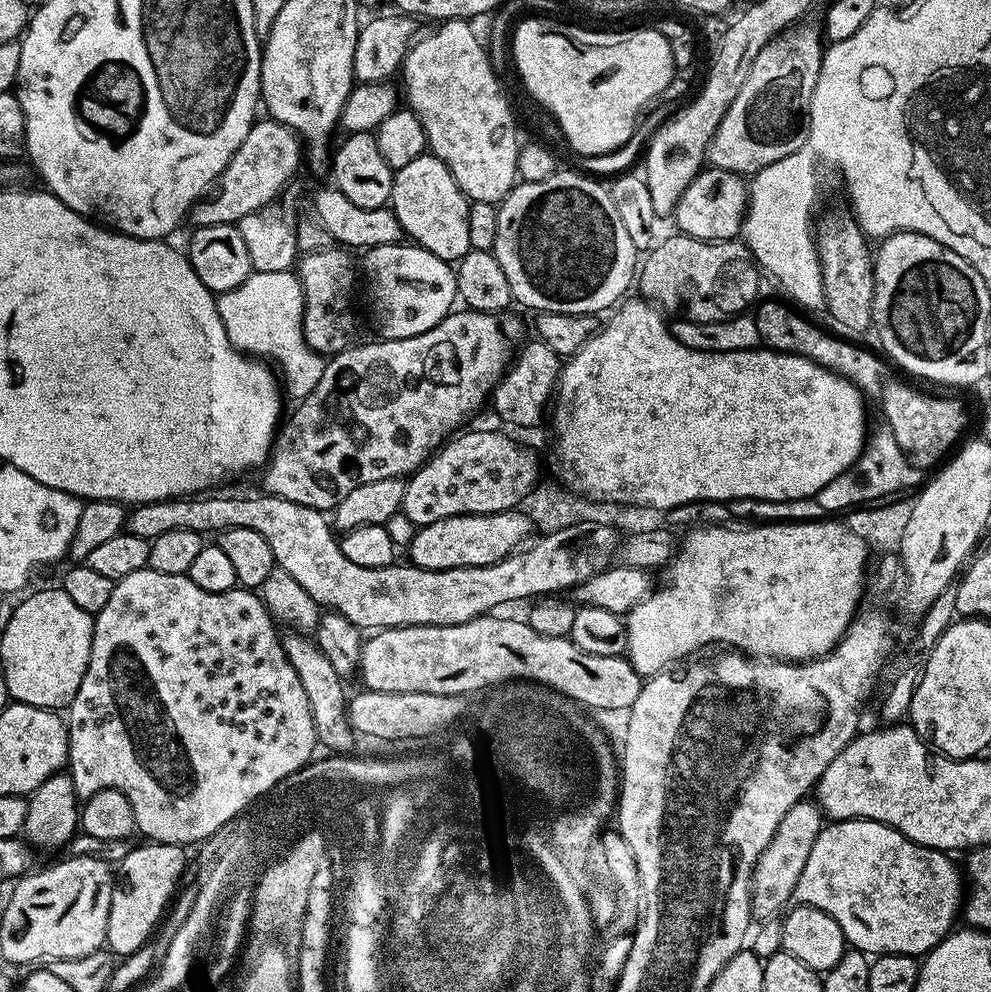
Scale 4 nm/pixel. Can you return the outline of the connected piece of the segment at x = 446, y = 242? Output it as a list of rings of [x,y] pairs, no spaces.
[[[425,154],[395,169],[390,201],[392,212],[412,244],[420,245],[442,260],[459,262],[470,249],[469,203],[450,170],[436,156]]]

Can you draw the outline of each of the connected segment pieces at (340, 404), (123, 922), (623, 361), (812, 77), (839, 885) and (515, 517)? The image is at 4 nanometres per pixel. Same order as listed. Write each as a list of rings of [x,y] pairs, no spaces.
[[[450,311],[432,329],[426,330],[425,333],[418,334],[416,337],[402,338],[401,340],[376,338],[373,344],[356,342],[331,357],[324,365],[322,378],[318,378],[318,386],[314,386],[314,390],[310,390],[310,394],[297,403],[300,405],[297,406],[292,420],[285,419],[283,421],[273,443],[268,462],[262,468],[262,473],[264,472],[263,491],[267,495],[281,496],[290,502],[298,502],[302,506],[310,506],[322,513],[327,513],[329,510],[334,510],[338,506],[338,502],[342,502],[342,498],[346,498],[346,494],[350,494],[350,490],[354,490],[366,482],[382,482],[382,478],[390,478],[391,476],[407,478],[417,468],[422,467],[430,453],[439,449],[461,427],[459,424],[467,416],[474,415],[483,404],[485,407],[489,403],[492,389],[503,378],[514,359],[512,340],[516,340],[520,336],[520,324],[516,320],[508,320],[503,324],[499,315],[490,312],[461,311]]]
[[[137,843],[130,854],[126,854],[126,858],[122,858],[122,862],[114,868],[106,944],[120,958],[134,954],[157,931],[181,883],[180,875],[184,872],[185,849],[181,845],[140,843],[144,844]]]
[[[643,298],[632,299],[625,299],[607,317],[609,320],[605,324],[603,321],[602,327],[574,355],[567,357],[566,363],[561,367],[560,383],[556,385],[550,420],[552,416],[552,428],[556,431],[556,464],[560,467],[558,480],[565,489],[576,494],[584,492],[583,499],[588,502],[641,504],[644,507],[663,510],[700,501],[727,502],[738,498],[786,502],[815,498],[827,483],[833,482],[838,474],[842,474],[860,457],[866,439],[866,431],[864,432],[866,396],[851,380],[818,366],[813,360],[789,352],[773,352],[767,346],[747,348],[741,352],[692,350],[690,346],[682,346],[682,342],[674,338],[665,313],[657,305]]]
[[[804,26],[793,27],[787,34],[772,40],[764,47],[762,54],[754,58],[754,66],[746,77],[746,83],[743,84],[742,90],[738,90],[738,98],[730,102],[730,110],[726,110],[726,118],[722,118],[708,147],[706,160],[711,167],[727,172],[755,174],[766,166],[794,154],[806,142],[810,130],[810,98],[814,98],[814,86],[818,82],[826,44],[819,27],[800,27]]]
[[[864,819],[839,820],[827,823],[819,832],[818,838],[814,840],[814,847],[810,850],[810,855],[806,858],[805,869],[798,878],[798,885],[794,886],[794,892],[791,894],[789,905],[796,907],[798,905],[812,905],[816,909],[830,914],[838,926],[841,926],[845,941],[855,950],[863,952],[868,956],[914,956],[923,957],[931,950],[935,944],[940,943],[949,932],[953,931],[952,924],[962,912],[962,901],[966,896],[966,884],[962,879],[962,872],[956,869],[956,864],[952,861],[953,857],[949,853],[942,852],[938,848],[927,848],[921,844],[914,843],[910,838],[906,838],[898,830],[886,826],[880,822]]]
[[[519,510],[510,512],[495,512],[489,516],[451,516],[433,524],[417,527],[412,536],[412,545],[408,548],[407,559],[420,568],[430,570],[446,570],[447,568],[461,568],[462,566],[486,566],[506,558],[511,552],[521,547],[524,535],[530,531],[529,519]]]

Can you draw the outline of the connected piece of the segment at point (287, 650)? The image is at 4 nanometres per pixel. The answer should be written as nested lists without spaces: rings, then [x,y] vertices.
[[[290,632],[283,638],[283,650],[287,660],[294,666],[294,672],[302,682],[302,690],[306,690],[306,698],[310,702],[310,714],[314,718],[316,738],[321,745],[328,747],[327,751],[332,754],[348,754],[358,741],[357,733],[352,731],[348,721],[348,705],[346,703],[345,681],[330,666],[330,662],[321,652],[318,645],[307,635]]]

